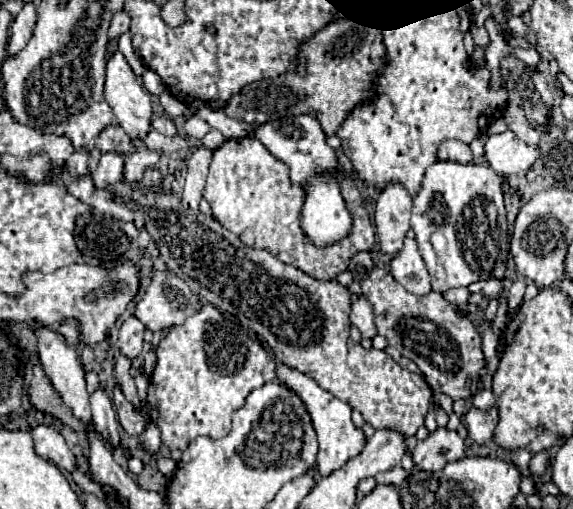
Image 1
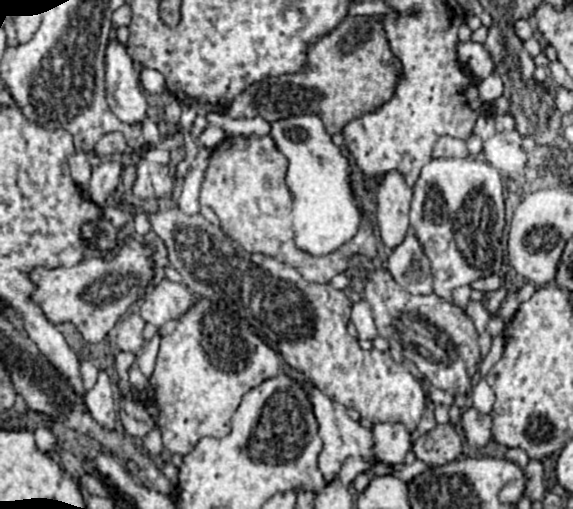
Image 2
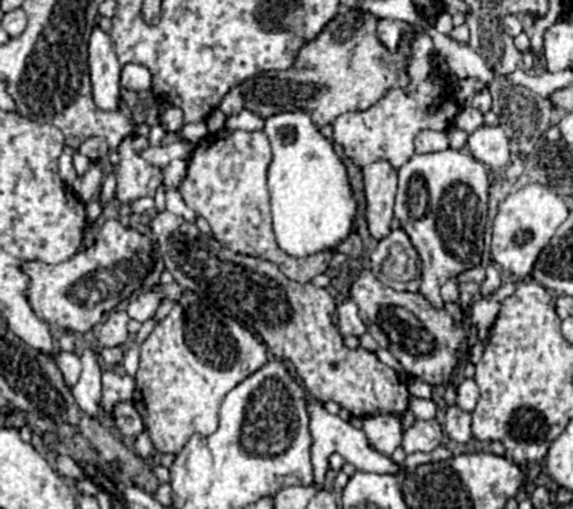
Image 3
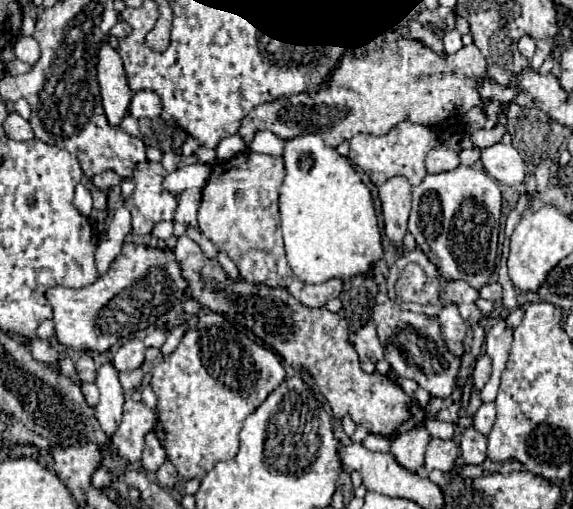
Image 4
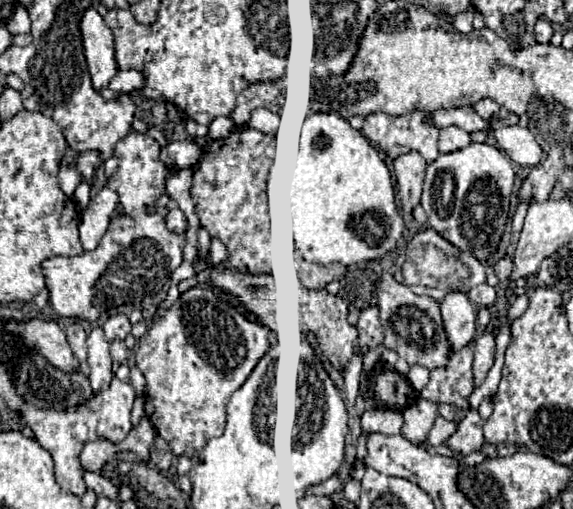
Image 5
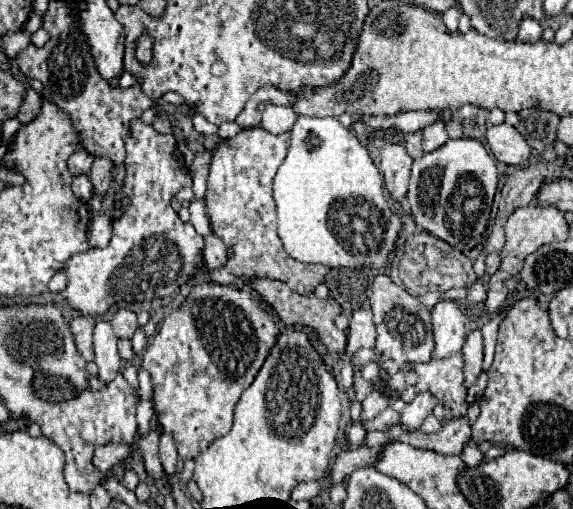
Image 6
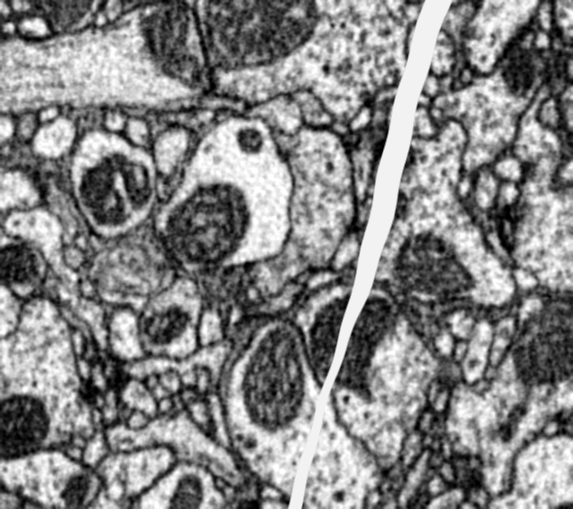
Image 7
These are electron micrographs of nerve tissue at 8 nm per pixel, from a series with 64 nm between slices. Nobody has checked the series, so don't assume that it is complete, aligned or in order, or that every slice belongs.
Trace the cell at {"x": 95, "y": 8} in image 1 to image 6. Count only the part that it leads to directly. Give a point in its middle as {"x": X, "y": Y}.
{"x": 102, "y": 116}

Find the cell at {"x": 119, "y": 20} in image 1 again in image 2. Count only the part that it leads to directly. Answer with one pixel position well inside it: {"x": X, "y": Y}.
{"x": 122, "y": 18}

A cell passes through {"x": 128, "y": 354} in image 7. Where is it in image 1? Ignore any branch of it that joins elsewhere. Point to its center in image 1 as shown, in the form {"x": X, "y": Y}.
{"x": 459, "y": 220}

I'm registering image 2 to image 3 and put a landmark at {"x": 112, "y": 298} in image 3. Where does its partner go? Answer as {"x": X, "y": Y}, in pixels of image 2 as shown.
{"x": 126, "y": 300}

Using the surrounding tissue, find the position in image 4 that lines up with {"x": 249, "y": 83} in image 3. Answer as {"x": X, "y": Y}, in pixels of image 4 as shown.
{"x": 262, "y": 108}

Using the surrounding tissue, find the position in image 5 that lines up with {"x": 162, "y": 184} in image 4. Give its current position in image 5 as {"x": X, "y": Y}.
{"x": 151, "y": 160}

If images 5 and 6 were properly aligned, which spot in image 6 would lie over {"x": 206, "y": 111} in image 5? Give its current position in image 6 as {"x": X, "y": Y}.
{"x": 215, "y": 111}

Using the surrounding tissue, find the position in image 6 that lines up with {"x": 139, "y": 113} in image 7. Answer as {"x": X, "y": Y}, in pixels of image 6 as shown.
{"x": 425, "y": 115}

